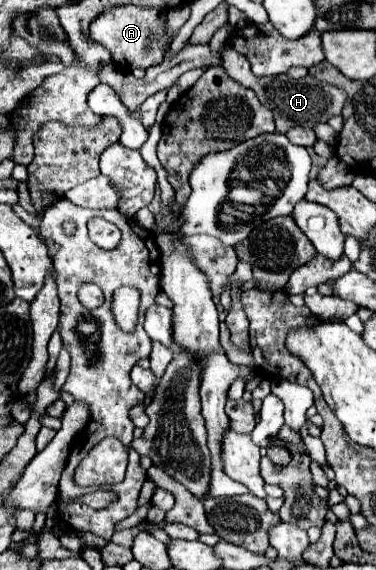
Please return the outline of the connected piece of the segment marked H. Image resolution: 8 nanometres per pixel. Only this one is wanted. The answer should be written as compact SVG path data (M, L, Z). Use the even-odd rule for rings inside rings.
M224 48L222 54L220 54L220 60L222 60L222 68L224 72L244 84L246 88L252 88L258 96L258 100L264 104L264 108L268 108L272 114L274 114L274 120L276 120L276 132L286 132L288 128L292 128L292 124L318 124L318 122L326 122L328 118L332 116L338 116L342 106L344 106L344 90L336 88L336 86L330 86L330 84L324 84L320 80L312 80L312 76L306 76L302 80L290 80L286 74L280 74L280 76L254 76L252 70L250 70L250 64L248 60L236 52L234 48Z

